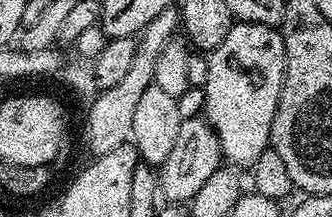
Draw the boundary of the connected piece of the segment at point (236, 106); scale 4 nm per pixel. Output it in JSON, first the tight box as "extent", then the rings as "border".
{"extent":[204,21,286,166],"border":[[[238,21],[231,25],[224,43],[209,54],[206,66],[208,75],[204,86],[204,116],[219,143],[219,151],[226,161],[234,165],[253,166],[254,161],[270,145],[272,119],[280,99],[286,74],[284,39],[272,25],[256,25],[251,21]]]}

